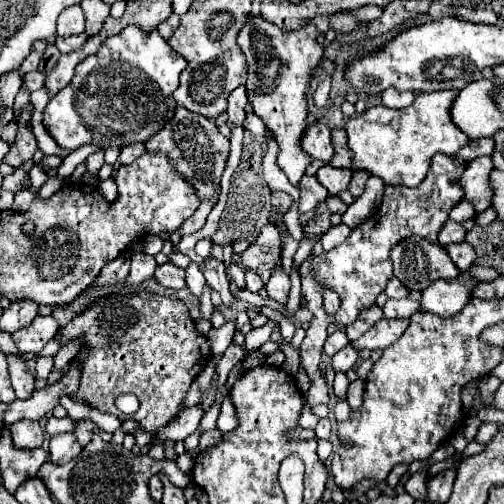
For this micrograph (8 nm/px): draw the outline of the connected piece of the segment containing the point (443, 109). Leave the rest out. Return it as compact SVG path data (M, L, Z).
M458 90L424 92L418 94L408 108L392 110L374 106L364 114L348 118L344 128L348 132L348 148L354 152L352 170L366 170L392 186L418 186L424 180L434 154L456 154L470 140L450 120L450 104L456 94Z

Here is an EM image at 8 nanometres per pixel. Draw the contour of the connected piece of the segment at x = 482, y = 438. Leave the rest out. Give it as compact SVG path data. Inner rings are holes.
M480 424L478 428L478 436L476 436L476 442L480 444L486 444L488 440L492 440L492 436L498 432L498 424Z

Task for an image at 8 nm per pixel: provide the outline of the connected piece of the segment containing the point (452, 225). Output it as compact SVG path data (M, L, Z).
M448 220L448 222L444 222L444 228L442 228L440 234L438 234L438 242L440 242L442 246L452 244L452 242L462 242L462 240L464 240L464 234L466 234L466 230L464 230L458 222Z

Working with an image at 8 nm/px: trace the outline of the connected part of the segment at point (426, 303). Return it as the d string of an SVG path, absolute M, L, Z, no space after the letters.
M462 274L454 280L434 280L426 290L422 290L420 306L424 312L436 314L440 318L454 316L470 300L472 288L476 284L476 278Z

